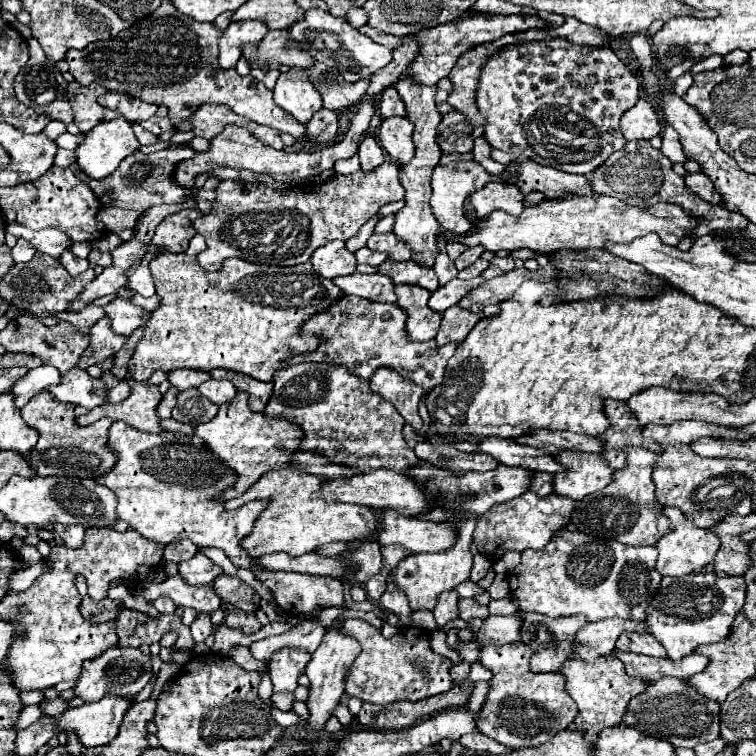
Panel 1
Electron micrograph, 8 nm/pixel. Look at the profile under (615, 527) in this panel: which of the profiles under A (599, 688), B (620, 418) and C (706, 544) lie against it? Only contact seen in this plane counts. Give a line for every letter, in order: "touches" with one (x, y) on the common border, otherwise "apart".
A: apart
B: touches (635, 446)
C: touches (670, 523)

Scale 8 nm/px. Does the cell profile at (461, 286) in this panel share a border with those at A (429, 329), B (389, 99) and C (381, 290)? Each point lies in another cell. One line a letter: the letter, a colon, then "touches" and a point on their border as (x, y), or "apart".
A: touches (431, 307)
B: apart
C: apart

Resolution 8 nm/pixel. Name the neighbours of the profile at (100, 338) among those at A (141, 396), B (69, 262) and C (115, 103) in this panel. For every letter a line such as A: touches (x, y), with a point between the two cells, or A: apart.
A: apart
B: apart
C: apart

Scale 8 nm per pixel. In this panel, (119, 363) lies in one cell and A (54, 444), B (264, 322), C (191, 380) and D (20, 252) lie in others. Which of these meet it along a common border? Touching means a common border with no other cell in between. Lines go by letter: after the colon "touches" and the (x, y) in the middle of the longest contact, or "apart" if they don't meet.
A: apart
B: touches (133, 353)
C: apart
D: apart

